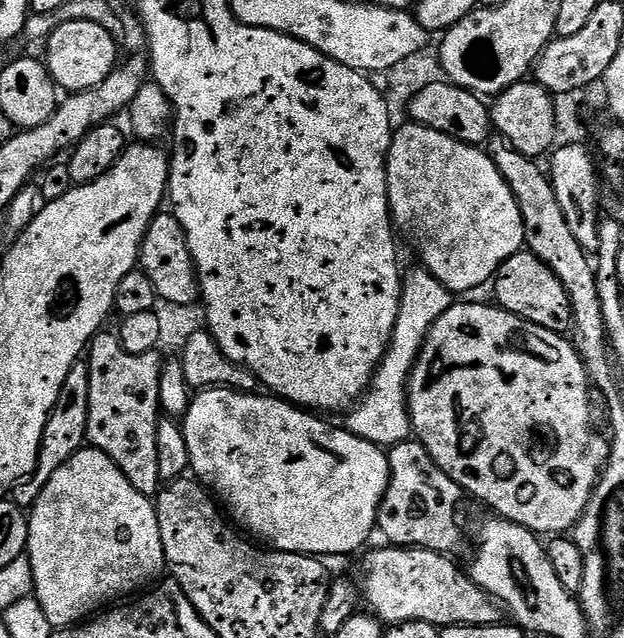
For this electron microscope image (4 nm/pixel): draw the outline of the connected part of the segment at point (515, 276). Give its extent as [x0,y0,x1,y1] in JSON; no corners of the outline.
[492,250,574,334]

